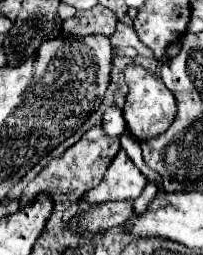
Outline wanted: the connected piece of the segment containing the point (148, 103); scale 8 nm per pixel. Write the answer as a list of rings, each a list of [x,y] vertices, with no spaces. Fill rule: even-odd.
[[[133,62],[125,66],[125,82],[127,82],[129,90],[125,96],[123,118],[125,118],[131,134],[137,140],[155,138],[155,136],[163,134],[163,130],[167,130],[171,126],[171,122],[175,120],[175,114],[177,114],[177,102],[175,102],[175,96],[171,94],[171,90],[167,90],[167,86],[163,86],[163,80],[157,74],[147,72],[143,66],[133,64]]]

